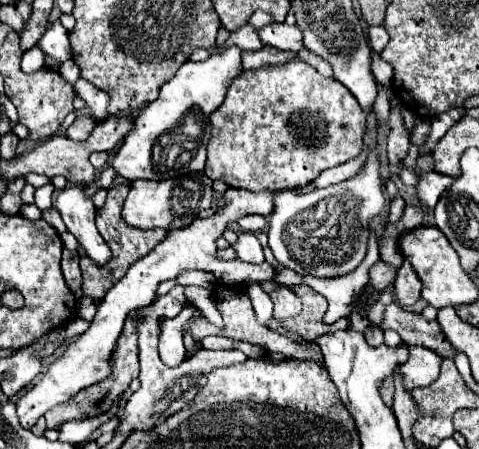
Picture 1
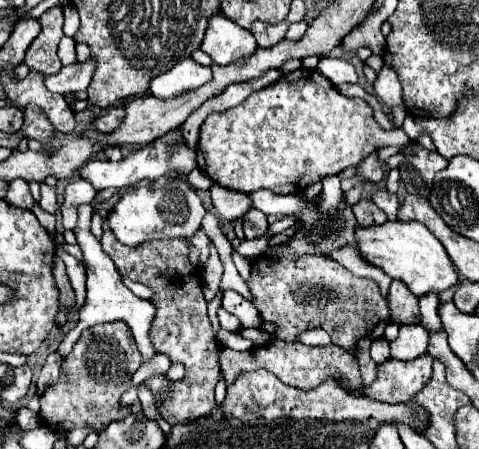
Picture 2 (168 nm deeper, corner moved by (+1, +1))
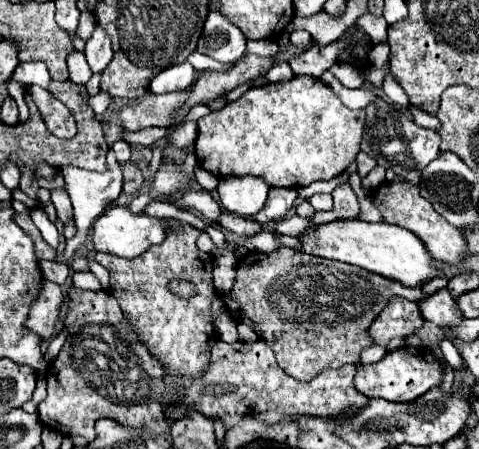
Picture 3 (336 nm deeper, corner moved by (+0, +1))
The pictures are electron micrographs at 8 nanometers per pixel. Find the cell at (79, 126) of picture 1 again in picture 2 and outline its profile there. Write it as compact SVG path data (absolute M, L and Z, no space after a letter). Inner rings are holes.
M119 105L119 107L113 107L111 111L107 111L105 113L105 117L99 117L97 121L95 121L95 127L101 131L101 133L113 133L119 125L121 125L121 121L125 119L125 107L123 105Z

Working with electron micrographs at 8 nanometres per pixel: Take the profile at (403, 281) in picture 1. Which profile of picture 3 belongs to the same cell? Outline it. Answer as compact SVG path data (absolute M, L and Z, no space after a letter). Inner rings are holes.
M392 297L370 327L370 335L378 345L386 345L392 337L406 337L424 325L416 301Z

